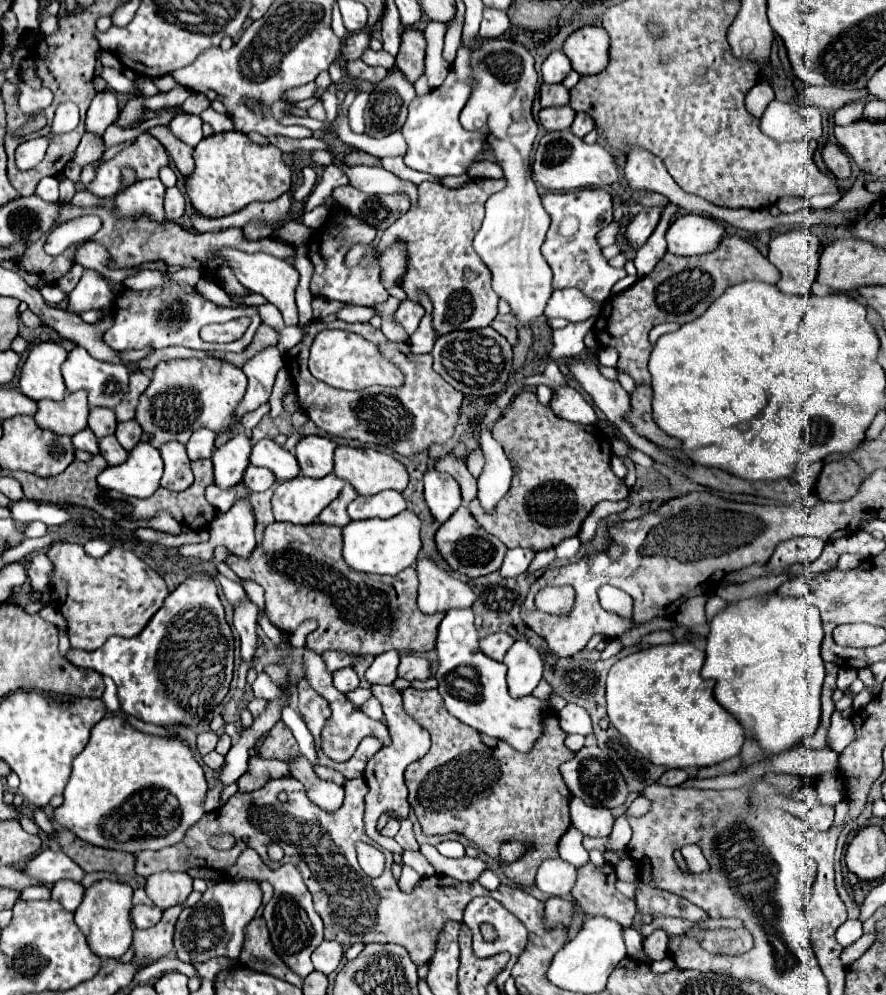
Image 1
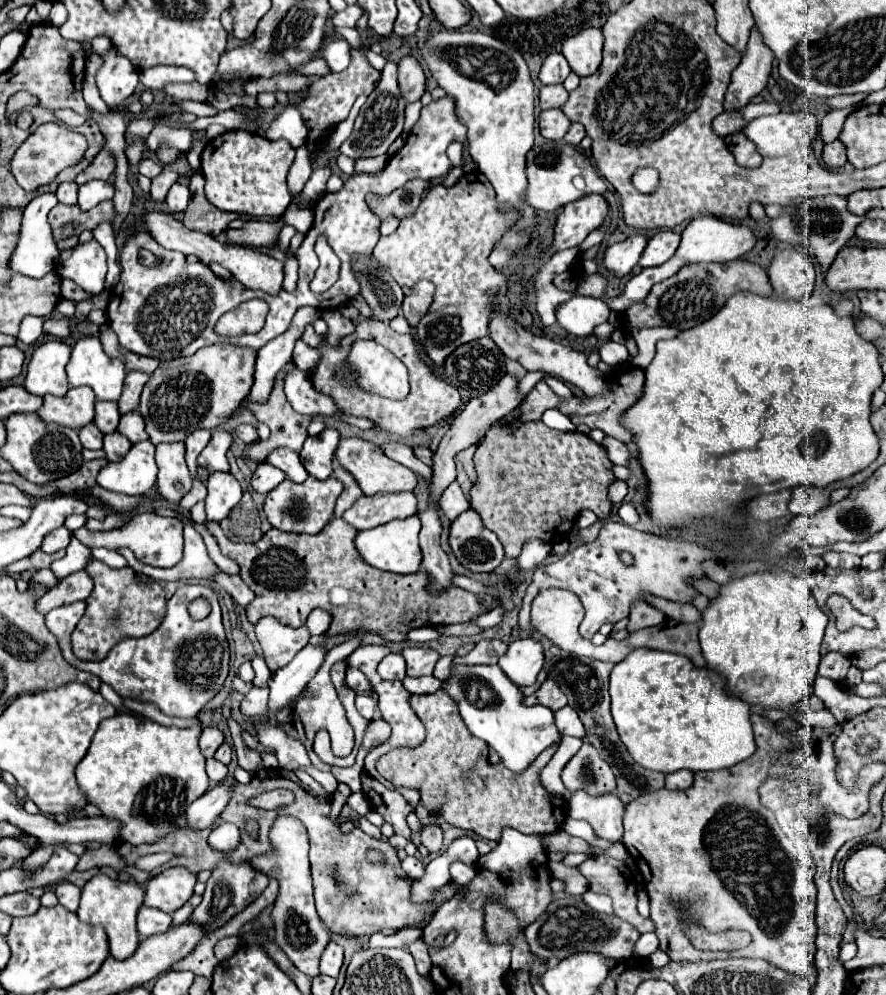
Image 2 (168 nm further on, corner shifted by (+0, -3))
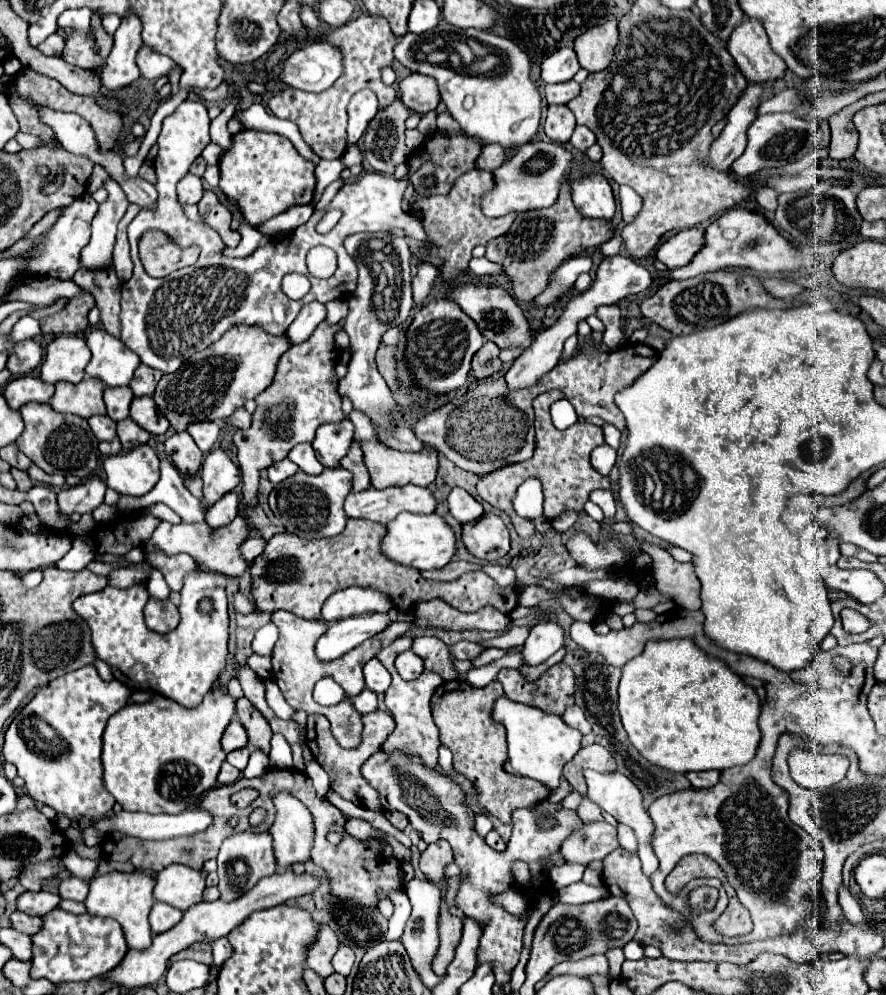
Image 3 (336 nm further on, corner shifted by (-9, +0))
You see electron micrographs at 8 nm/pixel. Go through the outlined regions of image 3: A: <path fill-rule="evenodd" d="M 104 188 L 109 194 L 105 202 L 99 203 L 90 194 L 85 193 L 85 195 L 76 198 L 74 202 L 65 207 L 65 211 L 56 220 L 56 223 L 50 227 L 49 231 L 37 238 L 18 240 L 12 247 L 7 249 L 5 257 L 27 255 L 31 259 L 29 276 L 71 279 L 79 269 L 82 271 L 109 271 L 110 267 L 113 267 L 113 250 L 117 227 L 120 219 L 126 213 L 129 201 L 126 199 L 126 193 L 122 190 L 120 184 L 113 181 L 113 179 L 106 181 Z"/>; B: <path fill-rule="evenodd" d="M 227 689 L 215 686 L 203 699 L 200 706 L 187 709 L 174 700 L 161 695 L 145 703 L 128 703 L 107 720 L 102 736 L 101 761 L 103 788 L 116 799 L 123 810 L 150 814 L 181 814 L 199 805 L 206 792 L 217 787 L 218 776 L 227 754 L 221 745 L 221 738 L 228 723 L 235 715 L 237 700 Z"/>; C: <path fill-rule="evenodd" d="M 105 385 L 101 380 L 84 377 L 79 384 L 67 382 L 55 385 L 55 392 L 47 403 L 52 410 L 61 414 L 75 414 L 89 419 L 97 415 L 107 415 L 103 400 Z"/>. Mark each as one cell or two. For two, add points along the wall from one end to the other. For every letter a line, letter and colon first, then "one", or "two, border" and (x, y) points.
A: two, border (99, 203), (97, 212), (90, 222), (89, 240), (81, 248), (78, 256), (79, 268)
B: one
C: one

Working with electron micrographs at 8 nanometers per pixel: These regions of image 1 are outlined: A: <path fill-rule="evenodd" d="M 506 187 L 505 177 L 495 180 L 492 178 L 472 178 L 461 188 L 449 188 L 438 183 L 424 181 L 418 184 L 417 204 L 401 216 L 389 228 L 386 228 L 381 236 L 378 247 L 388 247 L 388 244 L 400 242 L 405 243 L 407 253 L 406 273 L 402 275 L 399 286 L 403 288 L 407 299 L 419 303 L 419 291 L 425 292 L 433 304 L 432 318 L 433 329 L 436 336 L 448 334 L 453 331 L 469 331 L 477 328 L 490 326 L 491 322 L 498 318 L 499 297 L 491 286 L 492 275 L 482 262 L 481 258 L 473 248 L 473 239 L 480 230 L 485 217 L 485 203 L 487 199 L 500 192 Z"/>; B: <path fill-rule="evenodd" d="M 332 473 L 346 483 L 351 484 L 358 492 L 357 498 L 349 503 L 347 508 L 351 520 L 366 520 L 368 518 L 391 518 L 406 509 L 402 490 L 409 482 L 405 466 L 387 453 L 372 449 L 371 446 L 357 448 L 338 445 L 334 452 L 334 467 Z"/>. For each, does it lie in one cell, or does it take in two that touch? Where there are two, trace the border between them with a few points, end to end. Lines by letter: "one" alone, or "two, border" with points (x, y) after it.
A: one
B: two, border (401, 492), (389, 488), (373, 495), (358, 495)

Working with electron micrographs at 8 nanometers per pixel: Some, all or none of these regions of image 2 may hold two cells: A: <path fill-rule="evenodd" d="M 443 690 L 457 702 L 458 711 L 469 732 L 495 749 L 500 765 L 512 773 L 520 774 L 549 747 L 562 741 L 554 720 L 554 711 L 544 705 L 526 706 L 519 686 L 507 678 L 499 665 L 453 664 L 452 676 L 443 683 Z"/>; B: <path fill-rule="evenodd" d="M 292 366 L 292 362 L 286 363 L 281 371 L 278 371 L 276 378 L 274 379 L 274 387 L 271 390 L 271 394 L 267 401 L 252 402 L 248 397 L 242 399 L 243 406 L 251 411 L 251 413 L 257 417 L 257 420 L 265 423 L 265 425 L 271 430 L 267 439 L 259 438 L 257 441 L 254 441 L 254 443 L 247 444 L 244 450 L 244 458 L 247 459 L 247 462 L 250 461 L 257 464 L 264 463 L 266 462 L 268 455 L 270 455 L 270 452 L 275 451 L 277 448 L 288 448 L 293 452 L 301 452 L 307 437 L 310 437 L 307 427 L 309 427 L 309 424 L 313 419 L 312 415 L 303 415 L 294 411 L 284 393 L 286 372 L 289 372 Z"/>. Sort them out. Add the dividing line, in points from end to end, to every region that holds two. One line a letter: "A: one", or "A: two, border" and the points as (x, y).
A: one
B: one

